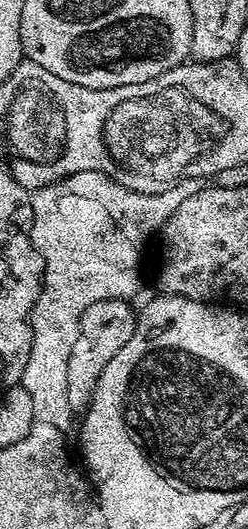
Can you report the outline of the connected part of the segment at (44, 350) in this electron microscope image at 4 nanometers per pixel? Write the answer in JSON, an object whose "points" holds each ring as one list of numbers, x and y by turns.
{"points":[[84,171,77,173,71,177,65,177,62,181,56,182,55,185,46,185,43,189,33,190,30,202,32,203,32,215,34,221,30,225,30,237,34,240,34,245,40,251,42,256,42,290,38,293,36,303,30,312,30,326,32,327,32,351,28,351,28,363,24,367,24,375,22,376,20,386,31,396,34,415,38,421,48,423,52,427,66,431,69,430,70,424,75,424,76,414,68,407,68,359,72,356,72,347,76,344,76,335,80,335,80,323,84,311,88,307,92,307,92,303,100,303,108,299,133,298,133,293,142,285,142,252,146,249,146,244,150,241,150,236,161,234,165,229,168,219,176,211,176,207,180,207,180,203,184,203,187,199,192,199,192,195,196,195,204,188,203,178,193,177,192,179,184,179,176,182,168,191,160,194,138,194,134,190,130,190,126,185,118,185,105,172]]}

